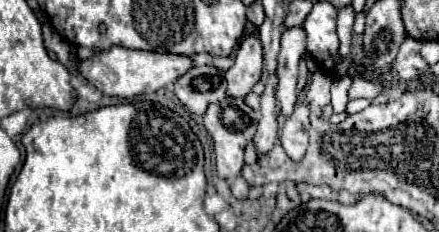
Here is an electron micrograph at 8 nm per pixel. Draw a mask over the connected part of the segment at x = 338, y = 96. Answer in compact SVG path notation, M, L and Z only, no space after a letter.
M344 78L342 82L334 82L332 84L332 106L334 106L334 114L344 112L344 104L346 104L346 94L350 90L350 78Z

